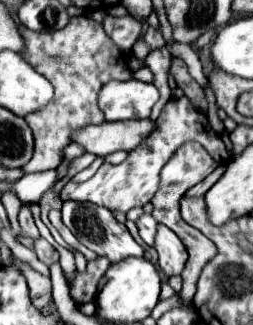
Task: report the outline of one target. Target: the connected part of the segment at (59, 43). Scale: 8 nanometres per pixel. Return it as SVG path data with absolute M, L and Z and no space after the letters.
M88 16L70 18L68 26L56 32L32 32L26 26L18 26L18 30L26 42L26 50L22 52L24 60L32 64L36 72L44 74L54 86L54 98L50 104L42 112L26 116L26 122L34 132L36 146L32 160L20 170L24 174L46 172L60 166L62 150L70 144L70 134L76 128L104 122L104 114L98 108L100 88L110 80L128 80L132 78L132 72L124 54L106 36L102 24Z

